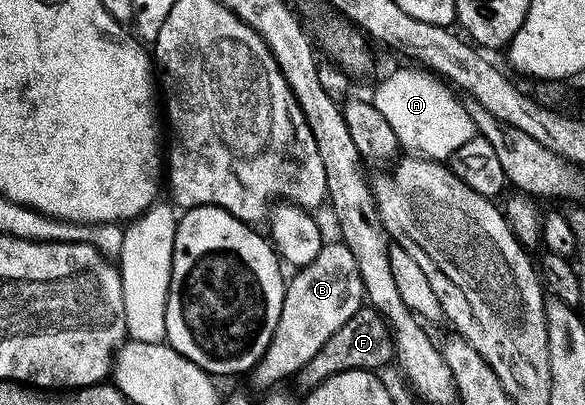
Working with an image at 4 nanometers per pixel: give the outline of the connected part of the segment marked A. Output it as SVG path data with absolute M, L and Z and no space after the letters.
M408 68L412 69L400 69L390 74L377 87L376 94L370 97L372 106L390 127L394 127L394 135L398 135L401 146L409 154L443 162L474 135L472 120L463 104L459 100L456 102L457 94L443 80L419 68Z

